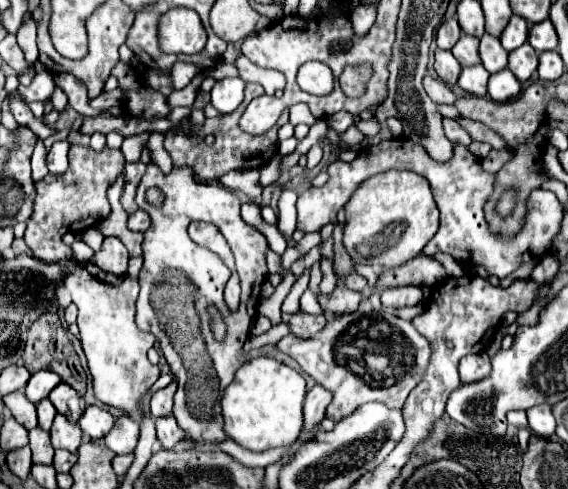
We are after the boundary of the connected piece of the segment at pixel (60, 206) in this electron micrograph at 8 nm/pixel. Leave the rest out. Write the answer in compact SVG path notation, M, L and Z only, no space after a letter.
M73 144L69 150L69 168L67 172L59 176L47 176L45 188L43 180L35 182L37 198L35 198L35 208L33 214L27 222L25 230L25 242L33 250L33 256L39 258L45 264L59 264L59 262L69 262L73 256L73 250L63 244L63 236L67 232L79 234L85 232L87 228L95 226L103 218L111 214L111 204L107 200L107 190L115 182L115 178L123 170L123 154L121 150L103 150L99 154L91 152L91 148L83 148Z

